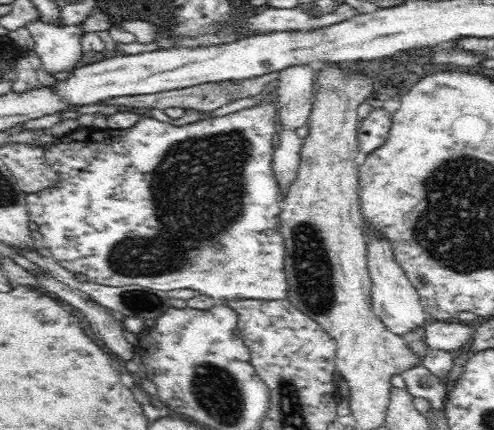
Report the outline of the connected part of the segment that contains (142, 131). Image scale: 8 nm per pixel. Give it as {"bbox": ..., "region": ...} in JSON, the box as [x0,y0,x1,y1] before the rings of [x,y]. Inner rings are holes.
{"bbox":[27,94,290,301],"region":[[[277,94],[269,102],[243,109],[224,116],[206,117],[195,123],[178,126],[156,118],[140,118],[140,121],[128,129],[105,130],[94,126],[80,126],[62,136],[51,146],[44,149],[44,159],[58,174],[58,181],[48,189],[27,194],[27,212],[31,223],[42,234],[42,247],[49,256],[68,271],[85,273],[89,281],[108,285],[108,287],[126,287],[138,285],[143,288],[168,292],[176,289],[194,289],[216,301],[258,299],[263,301],[287,301],[290,291],[288,276],[285,273],[285,236],[279,224],[287,188],[278,184],[278,176],[272,168],[274,159],[274,135],[278,127],[276,119]]]}

